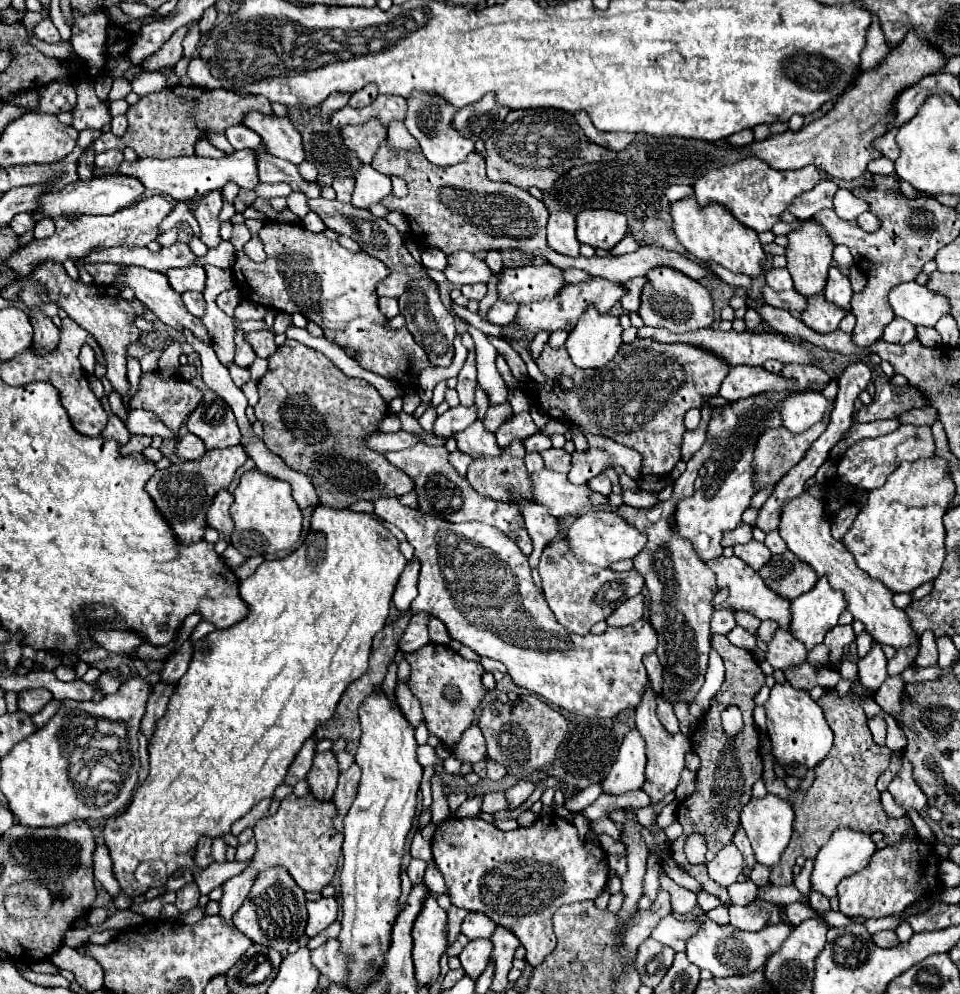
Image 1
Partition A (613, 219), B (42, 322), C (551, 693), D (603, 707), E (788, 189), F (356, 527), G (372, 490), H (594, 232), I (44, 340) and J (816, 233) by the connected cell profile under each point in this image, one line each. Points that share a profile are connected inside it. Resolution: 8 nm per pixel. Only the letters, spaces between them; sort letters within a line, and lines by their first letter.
A H
B I
C D
E
F
G
J

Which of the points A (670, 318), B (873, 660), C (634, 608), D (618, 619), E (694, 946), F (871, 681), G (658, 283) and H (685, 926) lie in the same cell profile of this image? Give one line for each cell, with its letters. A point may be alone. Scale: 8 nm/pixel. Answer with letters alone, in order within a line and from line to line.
A G
B F
C D
E
H

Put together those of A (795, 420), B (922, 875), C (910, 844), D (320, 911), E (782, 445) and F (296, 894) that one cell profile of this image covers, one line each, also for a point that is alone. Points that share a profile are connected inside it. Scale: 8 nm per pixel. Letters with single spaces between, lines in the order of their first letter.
A
B C
D
E
F

